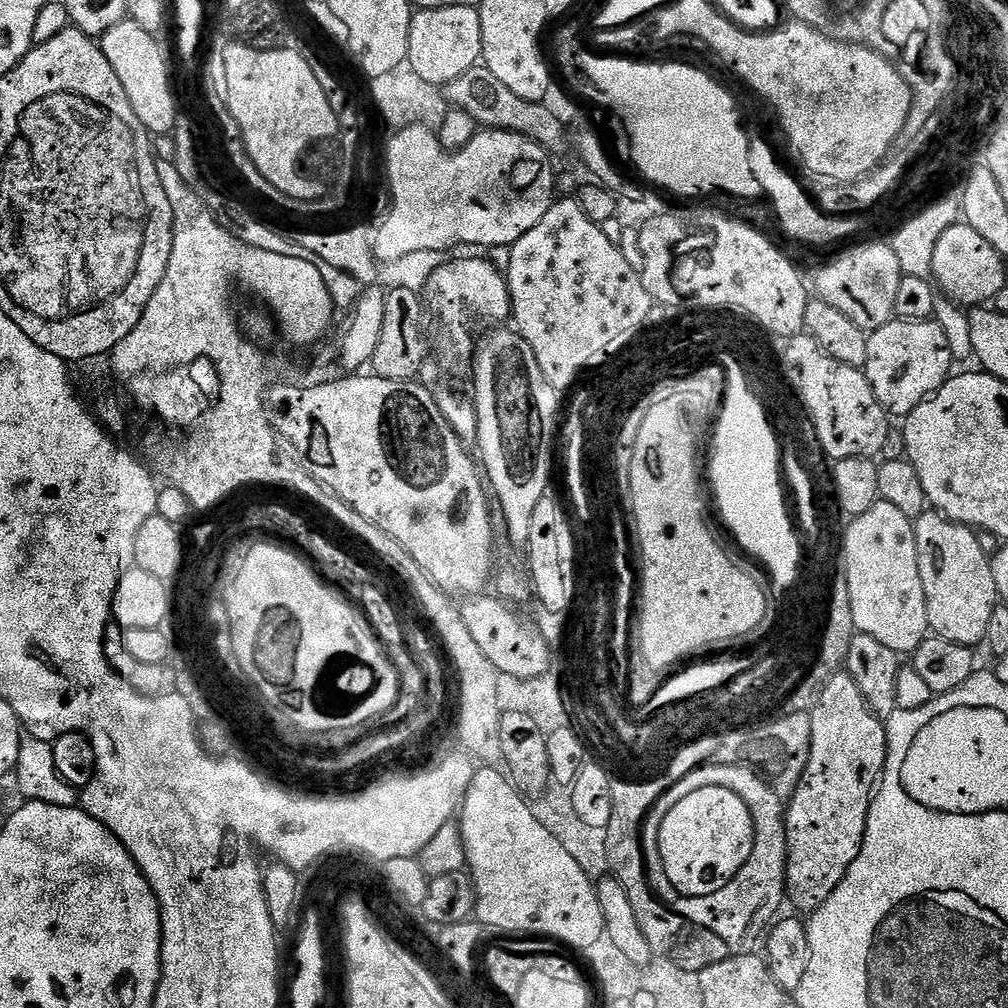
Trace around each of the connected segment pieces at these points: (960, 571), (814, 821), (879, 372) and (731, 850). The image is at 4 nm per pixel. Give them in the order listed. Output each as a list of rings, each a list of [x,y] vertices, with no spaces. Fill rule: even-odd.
[[[926,510],[914,527],[929,629],[944,640],[976,646],[984,640],[990,614],[998,606],[990,556],[978,546],[973,529],[967,524],[955,524],[935,510]]]
[[[841,670],[823,681],[810,715],[810,758],[784,814],[788,835],[786,896],[794,902],[797,913],[805,914],[824,905],[842,878],[846,878],[854,858],[858,858],[868,811],[884,774],[888,753],[885,721],[871,712],[847,671]]]
[[[898,320],[874,330],[866,346],[866,362],[862,369],[874,390],[874,398],[893,417],[903,418],[942,387],[953,375],[952,344],[942,325],[931,320]]]
[[[706,786],[686,794],[658,830],[658,850],[664,867],[664,878],[677,888],[679,895],[696,896],[714,894],[726,886],[752,853],[754,822],[748,804],[742,802],[734,790],[722,786]]]

